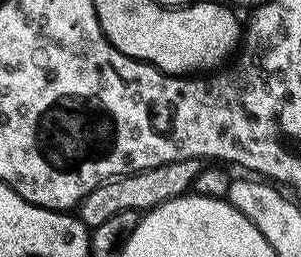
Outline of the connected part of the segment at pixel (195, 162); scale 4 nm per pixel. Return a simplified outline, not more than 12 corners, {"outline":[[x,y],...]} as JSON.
{"outline":[[200,159],[108,179],[79,204],[92,229],[153,211],[192,188]]}

